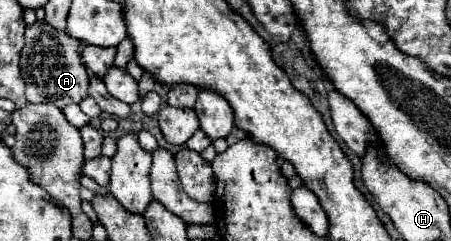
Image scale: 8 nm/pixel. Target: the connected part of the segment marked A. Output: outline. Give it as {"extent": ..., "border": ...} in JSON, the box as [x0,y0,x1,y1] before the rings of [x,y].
{"extent":[20,21,88,109],"border":[[[36,21],[26,27],[26,43],[20,53],[20,69],[26,81],[26,99],[30,103],[54,103],[64,109],[70,103],[80,103],[88,97],[88,69],[82,63],[80,41],[72,39],[62,29],[50,27],[46,21]]]}

